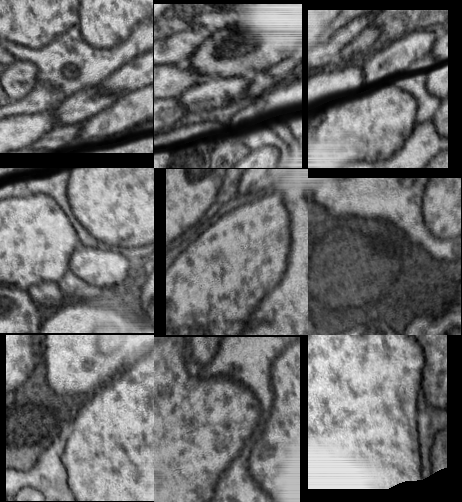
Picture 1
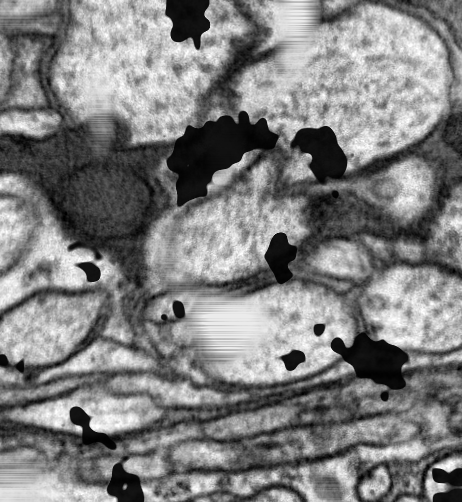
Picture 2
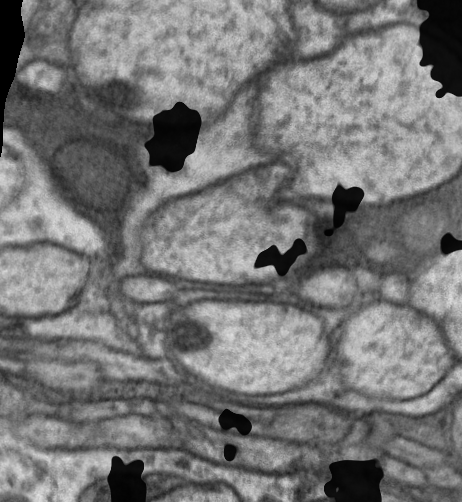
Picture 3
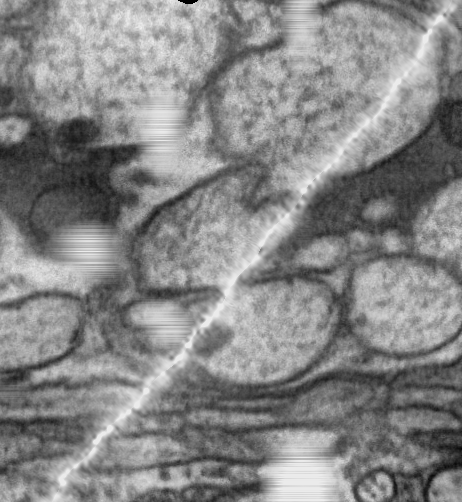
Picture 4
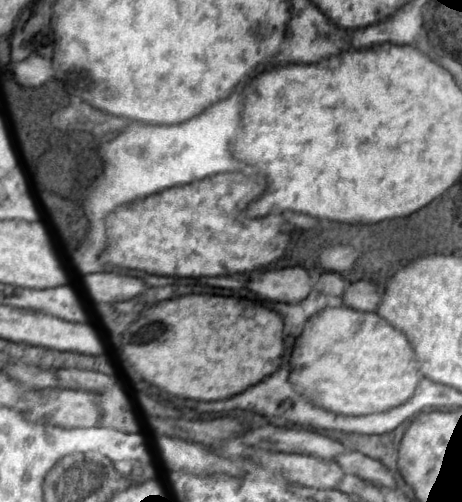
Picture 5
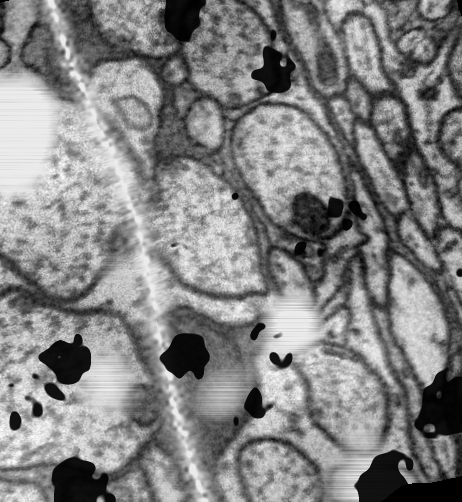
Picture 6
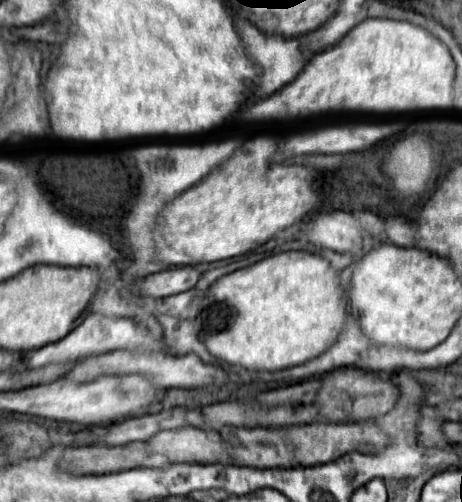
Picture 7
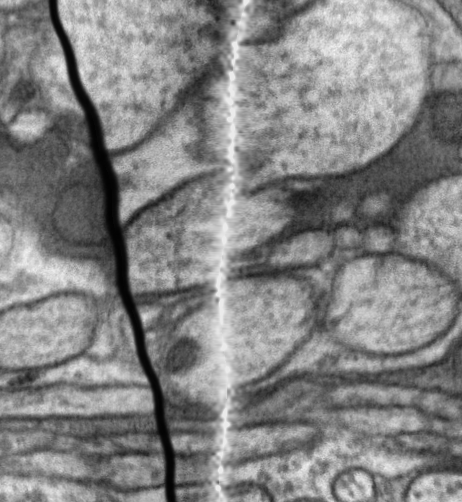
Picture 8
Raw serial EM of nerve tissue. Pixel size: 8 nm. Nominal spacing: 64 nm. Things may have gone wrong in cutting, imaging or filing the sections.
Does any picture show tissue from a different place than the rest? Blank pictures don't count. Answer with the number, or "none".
none

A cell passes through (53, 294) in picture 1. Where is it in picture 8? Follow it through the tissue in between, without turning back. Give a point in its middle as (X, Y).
(380, 240)

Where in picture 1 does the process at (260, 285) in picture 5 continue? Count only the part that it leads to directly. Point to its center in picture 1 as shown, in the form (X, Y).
(97, 266)

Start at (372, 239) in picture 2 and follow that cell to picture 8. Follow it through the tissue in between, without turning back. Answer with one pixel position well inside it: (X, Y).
(347, 237)

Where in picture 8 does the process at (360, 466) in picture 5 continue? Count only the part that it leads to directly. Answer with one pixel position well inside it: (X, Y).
(439, 405)

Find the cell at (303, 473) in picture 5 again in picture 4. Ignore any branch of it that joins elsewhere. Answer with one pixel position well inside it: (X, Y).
(406, 420)

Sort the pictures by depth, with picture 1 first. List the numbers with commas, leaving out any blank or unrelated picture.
1, 6, 2, 7, 3, 4, 8, 5

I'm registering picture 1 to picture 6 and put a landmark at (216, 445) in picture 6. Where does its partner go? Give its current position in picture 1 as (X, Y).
(433, 258)

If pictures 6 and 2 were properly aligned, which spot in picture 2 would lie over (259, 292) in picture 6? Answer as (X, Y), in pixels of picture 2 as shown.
(173, 273)

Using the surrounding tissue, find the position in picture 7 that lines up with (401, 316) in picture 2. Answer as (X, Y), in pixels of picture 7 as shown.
(389, 300)

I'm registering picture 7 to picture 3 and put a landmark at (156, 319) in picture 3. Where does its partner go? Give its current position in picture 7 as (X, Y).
(179, 311)

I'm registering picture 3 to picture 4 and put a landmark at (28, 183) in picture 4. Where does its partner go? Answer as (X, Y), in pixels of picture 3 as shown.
(52, 130)

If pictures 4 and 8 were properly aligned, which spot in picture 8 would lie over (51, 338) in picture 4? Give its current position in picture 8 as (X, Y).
(69, 337)

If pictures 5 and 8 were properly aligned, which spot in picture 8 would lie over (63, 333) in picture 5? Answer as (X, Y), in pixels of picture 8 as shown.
(87, 402)

